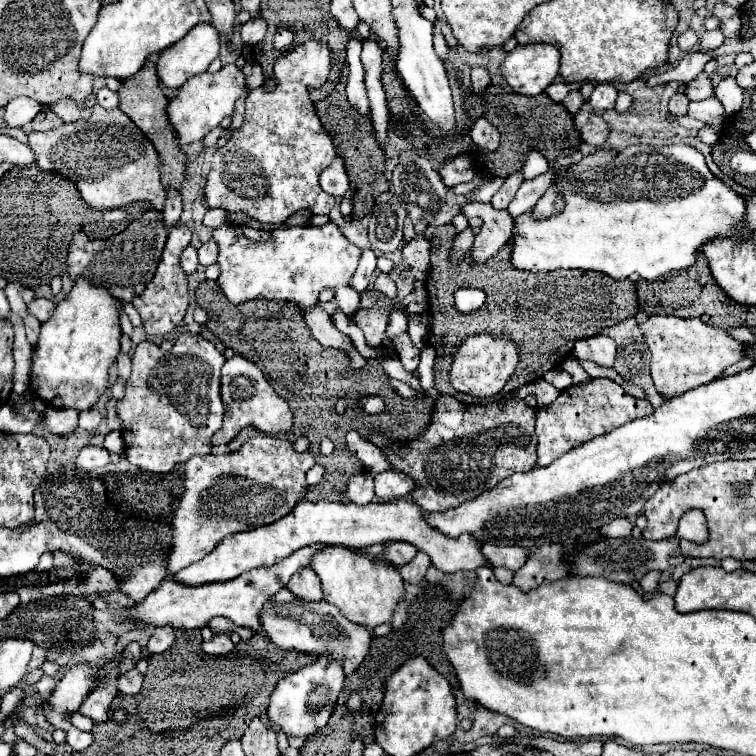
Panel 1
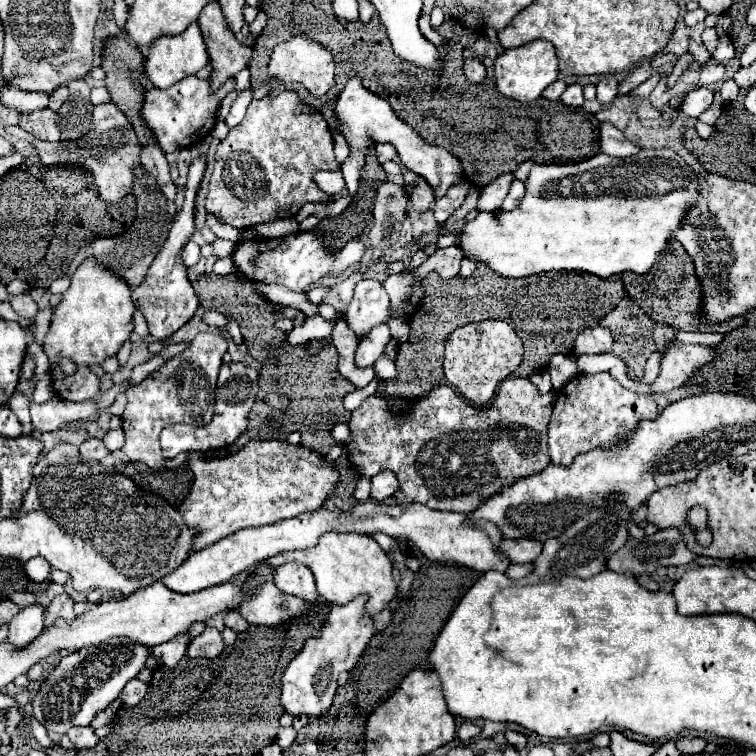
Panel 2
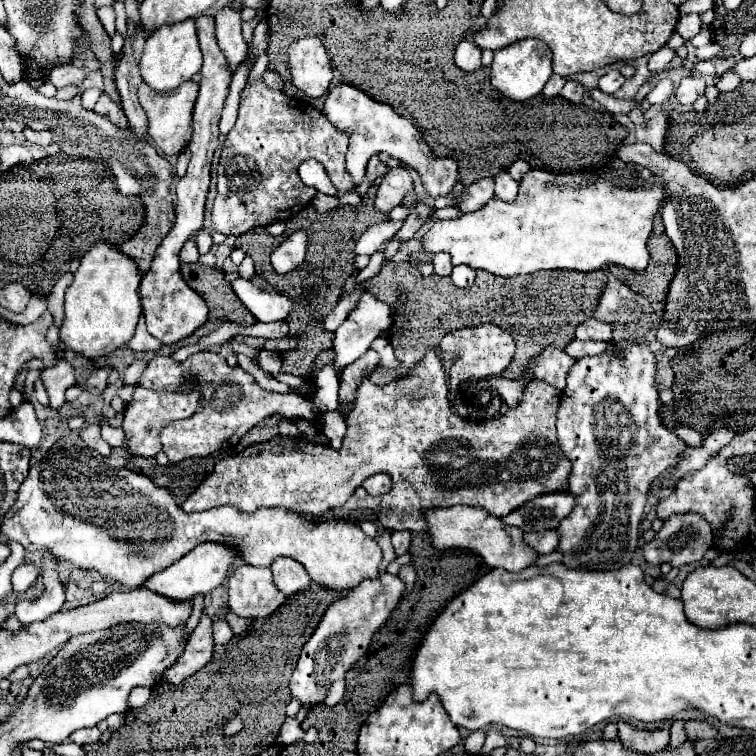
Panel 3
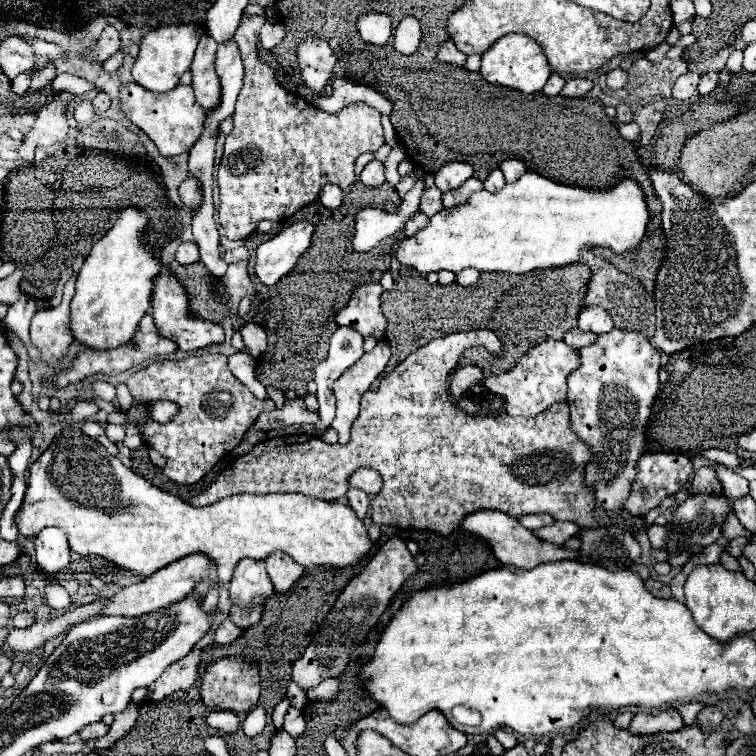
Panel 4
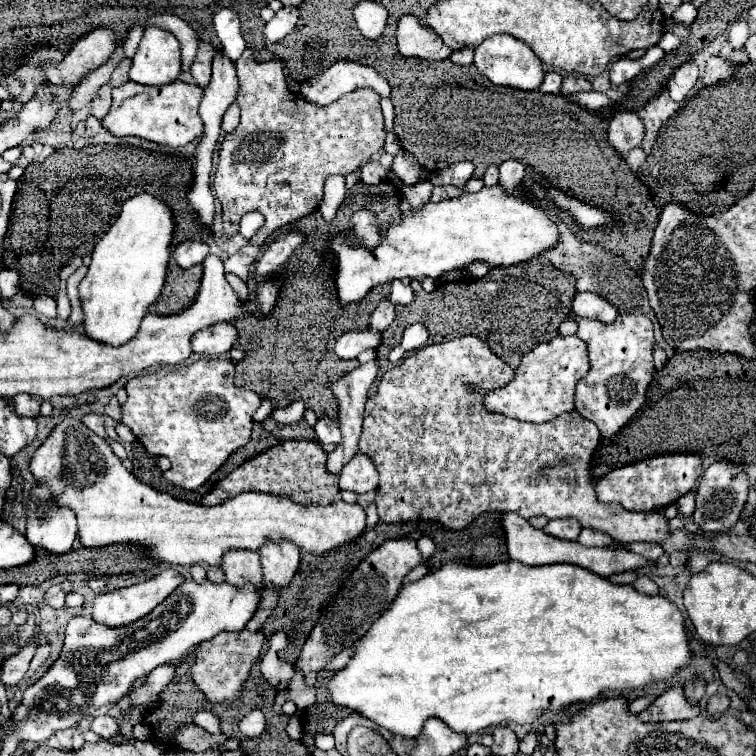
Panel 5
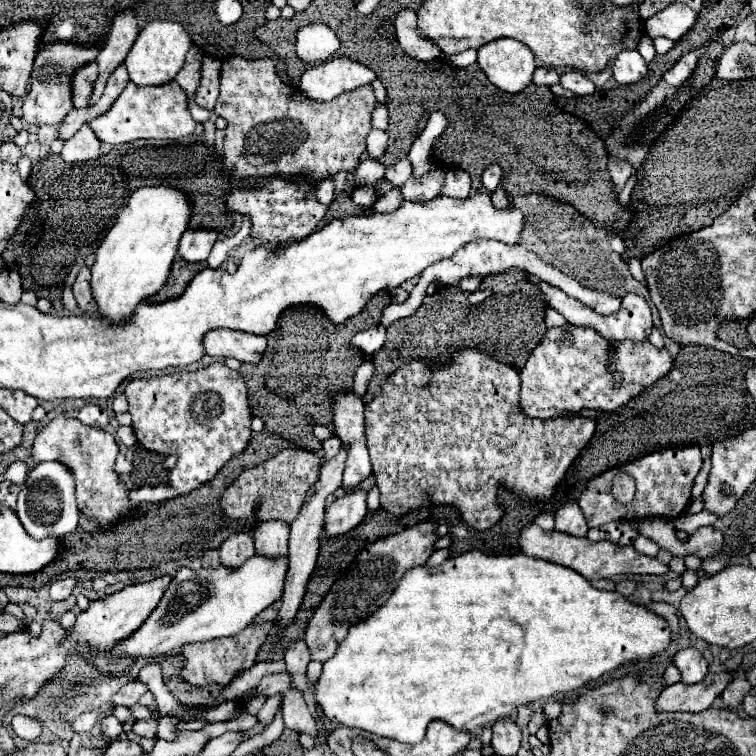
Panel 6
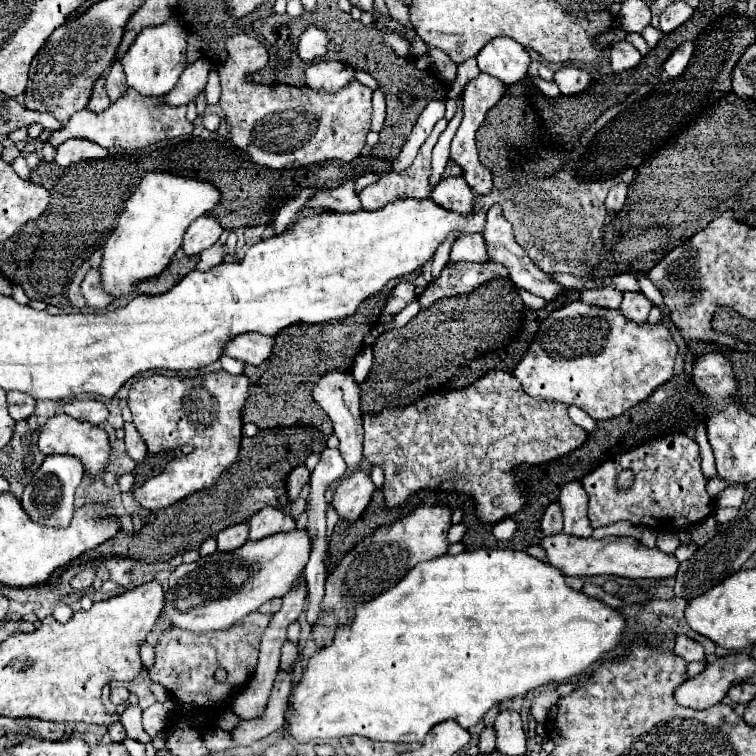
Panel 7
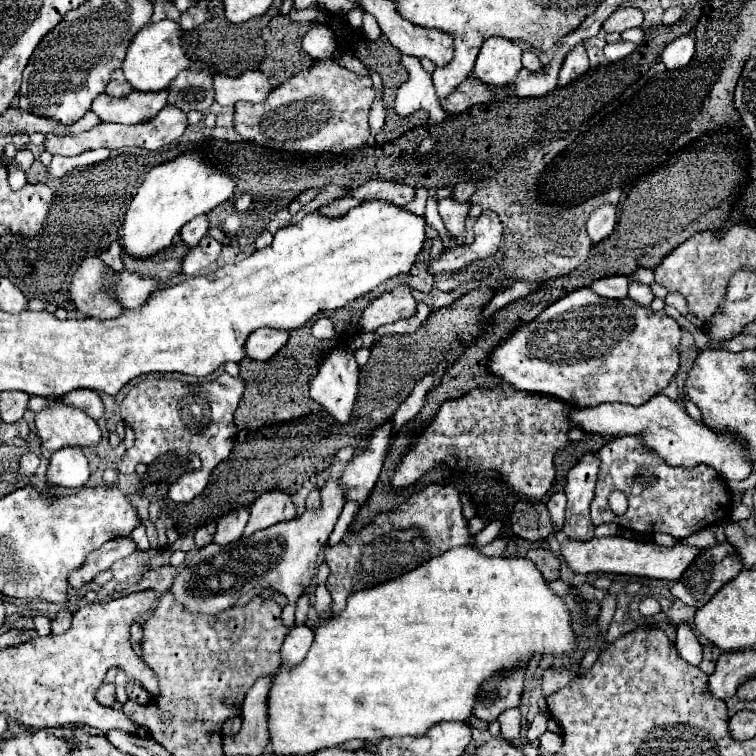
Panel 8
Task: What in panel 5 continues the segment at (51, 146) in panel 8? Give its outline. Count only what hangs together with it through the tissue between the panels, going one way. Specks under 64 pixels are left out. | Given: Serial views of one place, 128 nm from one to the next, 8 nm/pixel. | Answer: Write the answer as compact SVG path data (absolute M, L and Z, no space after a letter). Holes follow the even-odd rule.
M128 80L126 84L112 88L112 106L110 106L110 112L104 116L102 124L114 136L140 136L144 140L152 140L162 146L180 148L200 138L202 134L204 124L198 116L202 92L204 90L200 86L186 84L180 80L160 88L140 86Z

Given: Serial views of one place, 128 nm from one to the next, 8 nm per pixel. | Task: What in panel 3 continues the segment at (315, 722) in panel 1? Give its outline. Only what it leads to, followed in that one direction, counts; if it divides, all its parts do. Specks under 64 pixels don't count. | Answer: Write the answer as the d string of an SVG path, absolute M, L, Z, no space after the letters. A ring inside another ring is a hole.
M386 572L380 574L376 580L364 580L360 586L350 590L342 600L328 606L320 624L304 644L296 670L292 672L290 678L290 694L294 700L300 702L302 708L310 710L324 702L332 682L344 678L346 670L350 670L352 664L366 654L372 636L380 630L380 626L386 622L390 612L400 602L402 590L404 590L402 580Z

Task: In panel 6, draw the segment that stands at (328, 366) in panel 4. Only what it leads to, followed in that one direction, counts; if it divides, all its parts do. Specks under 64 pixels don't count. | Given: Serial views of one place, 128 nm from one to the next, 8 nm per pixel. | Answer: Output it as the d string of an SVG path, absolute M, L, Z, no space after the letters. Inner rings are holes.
M378 324L370 330L358 332L350 340L350 346L356 348L356 350L362 350L362 352L378 352L378 348L382 348L384 340L386 340L386 328L382 324ZM332 436L332 438L324 440L324 452L326 452L324 460L330 460L332 456L336 456L338 450L340 450L340 444L342 444L342 440L338 436Z

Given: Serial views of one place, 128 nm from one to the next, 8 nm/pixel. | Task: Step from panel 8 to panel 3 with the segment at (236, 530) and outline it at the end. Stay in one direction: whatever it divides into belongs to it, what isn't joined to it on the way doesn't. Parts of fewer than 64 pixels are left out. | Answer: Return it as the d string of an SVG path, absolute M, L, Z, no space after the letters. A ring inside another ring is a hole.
M242 564L230 574L228 594L230 610L242 618L266 618L286 600L272 580L272 570L250 564Z

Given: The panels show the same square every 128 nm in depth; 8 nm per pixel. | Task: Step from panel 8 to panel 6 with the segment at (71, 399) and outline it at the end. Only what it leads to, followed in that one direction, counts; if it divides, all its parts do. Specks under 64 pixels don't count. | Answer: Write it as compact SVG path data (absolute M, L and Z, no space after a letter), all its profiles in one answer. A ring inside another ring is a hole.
M94 404L82 406L80 412L78 412L78 420L84 422L86 426L92 426L92 428L104 428L108 424L106 412L100 406L94 406Z

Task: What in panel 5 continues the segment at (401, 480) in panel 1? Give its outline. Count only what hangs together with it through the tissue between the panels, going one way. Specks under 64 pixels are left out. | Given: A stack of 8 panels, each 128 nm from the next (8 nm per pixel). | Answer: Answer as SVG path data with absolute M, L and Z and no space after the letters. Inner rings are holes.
M356 454L340 472L340 488L354 492L370 492L378 488L378 470L364 454Z

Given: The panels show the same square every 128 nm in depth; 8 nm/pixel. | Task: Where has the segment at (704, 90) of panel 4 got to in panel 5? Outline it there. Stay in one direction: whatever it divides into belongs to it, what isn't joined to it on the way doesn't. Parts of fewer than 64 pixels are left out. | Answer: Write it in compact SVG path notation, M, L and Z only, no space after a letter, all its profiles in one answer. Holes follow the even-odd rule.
M712 56L708 60L708 64L706 64L706 70L704 70L704 78L702 80L704 80L706 86L712 86L712 84L728 78L734 72L734 68L736 68L736 64L728 64L722 58Z

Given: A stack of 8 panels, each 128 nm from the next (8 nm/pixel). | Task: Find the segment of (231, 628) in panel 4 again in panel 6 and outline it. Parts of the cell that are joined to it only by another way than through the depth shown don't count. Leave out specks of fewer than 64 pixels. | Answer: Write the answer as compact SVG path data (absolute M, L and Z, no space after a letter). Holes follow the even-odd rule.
M266 622L266 624L250 624L246 626L240 634L236 636L228 636L228 638L216 638L212 642L196 642L196 644L186 644L182 648L182 654L186 658L186 666L184 670L180 672L180 676L184 680L188 680L190 684L194 686L206 686L210 682L216 682L216 684L228 684L232 680L232 676L238 672L238 670L246 670L250 666L256 664L256 654L258 654L258 648L262 646L262 642L266 640L268 632L272 628L272 622Z

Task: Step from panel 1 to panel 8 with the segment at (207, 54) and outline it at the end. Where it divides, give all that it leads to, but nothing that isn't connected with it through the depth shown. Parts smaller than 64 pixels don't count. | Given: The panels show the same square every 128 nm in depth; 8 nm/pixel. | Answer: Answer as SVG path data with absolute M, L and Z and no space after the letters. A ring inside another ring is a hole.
M170 18L156 22L156 24L146 24L130 42L128 50L126 50L126 58L122 62L122 72L126 76L126 80L132 84L134 90L138 92L160 92L166 90L170 86L170 82L178 76L180 70L189 68L194 72L207 71L213 77L218 74L214 66L207 66L200 61L191 61L186 58L184 50L182 50L182 28L180 22L174 22Z

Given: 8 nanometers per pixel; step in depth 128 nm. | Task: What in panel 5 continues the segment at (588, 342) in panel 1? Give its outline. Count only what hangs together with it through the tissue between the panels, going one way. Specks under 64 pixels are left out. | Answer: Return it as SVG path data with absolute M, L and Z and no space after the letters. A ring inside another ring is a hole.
M578 292L572 304L572 312L576 312L576 316L580 318L588 318L588 320L602 320L602 324L612 324L612 320L616 320L618 312L612 304L608 304L604 298L594 296L590 292Z

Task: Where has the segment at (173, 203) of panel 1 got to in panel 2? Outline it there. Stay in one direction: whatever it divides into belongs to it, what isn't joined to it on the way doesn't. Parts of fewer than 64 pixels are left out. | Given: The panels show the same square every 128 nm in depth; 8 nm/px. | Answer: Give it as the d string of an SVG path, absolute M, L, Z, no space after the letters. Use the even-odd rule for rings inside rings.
M154 142L150 146L142 146L142 164L156 178L164 196L174 202L176 200L176 186L170 178L170 168L168 168L166 156Z

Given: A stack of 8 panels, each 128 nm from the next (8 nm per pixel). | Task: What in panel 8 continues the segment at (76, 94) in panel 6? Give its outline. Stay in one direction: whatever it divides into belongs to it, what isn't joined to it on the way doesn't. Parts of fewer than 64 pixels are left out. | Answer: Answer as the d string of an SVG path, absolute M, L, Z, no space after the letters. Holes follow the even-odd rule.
M168 90L164 92L130 92L126 98L114 98L102 92L92 104L92 112L104 122L138 124L152 120L166 106Z

